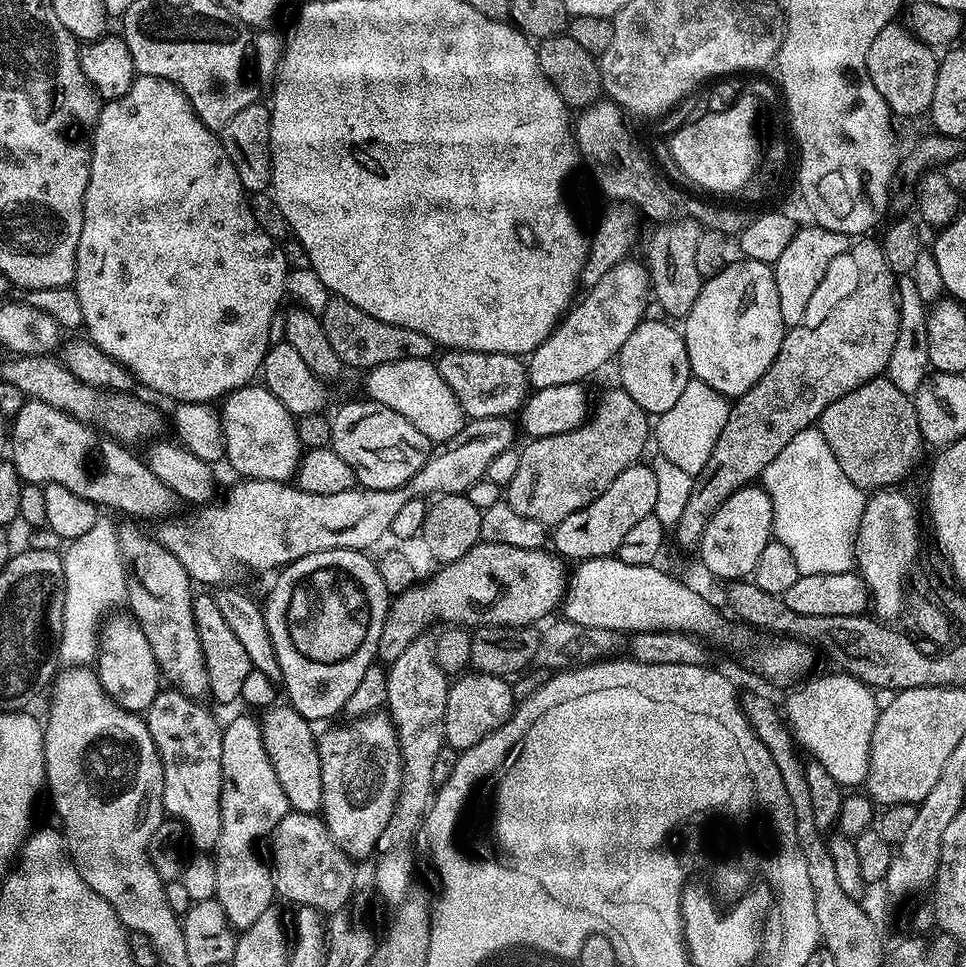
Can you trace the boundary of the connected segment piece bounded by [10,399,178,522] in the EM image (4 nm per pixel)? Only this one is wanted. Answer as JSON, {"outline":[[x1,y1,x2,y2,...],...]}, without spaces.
{"outline":[[25,399,22,410,11,417,10,424,10,459,21,481,41,486,66,486,66,490,78,494,78,498,86,498,101,509,125,512,128,515,125,517,137,521,160,522,173,515,171,512,178,505,178,497,172,493,170,486,153,474,147,463,132,453,135,451,131,447,105,436,93,425,84,424,62,410,54,410,54,406,46,406,46,402,29,399]]}

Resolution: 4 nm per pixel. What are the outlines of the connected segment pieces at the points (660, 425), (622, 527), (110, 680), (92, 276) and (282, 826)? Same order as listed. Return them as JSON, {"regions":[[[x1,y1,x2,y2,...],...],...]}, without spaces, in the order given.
{"regions":[[[692,378,673,408,659,413,657,420,660,421,657,424,655,421,654,444,660,447,659,455,674,462,674,466,679,466,681,470,686,470,686,474,696,477,702,466,706,466,706,458,710,458,718,434,722,434,722,426,726,426,729,407,729,397]],[[644,462,631,464,614,478,614,482,610,482,610,486,606,486,606,490,602,490,602,494,598,494,598,498,594,498,594,502,582,506,582,510,574,510,570,518,562,518,562,522,551,529,551,547,568,562,616,556,626,533,641,518,653,515,654,502,658,502,658,481,654,478,654,470]],[[128,614,112,616,108,621,103,621,98,632,94,671,109,698,118,702,118,706,137,714,147,713,162,690,162,677,154,650,150,650,150,642,146,642,146,634,142,634,140,625]],[[137,75,136,81,130,90,126,90,126,94,122,94,122,98,114,98,101,107,96,127,90,133,90,147,90,178,84,195,84,221,76,247,74,281,78,302,82,302,83,331,87,339,93,340,103,352,110,354,110,358,131,372,137,385,145,384,150,391,157,392,160,396,169,396,172,402,206,404,219,401,229,392,247,388,264,367,264,356,273,339,272,319,276,316,280,299,285,299,286,296,284,279,290,264,284,261,281,245,260,229,260,223,252,213,249,197,238,178,238,170,234,170,234,162,230,162,226,150,221,146,219,135,207,128,202,118,198,118,182,89,157,76]],[[289,811,278,822,270,837,270,867,276,883,277,897,293,900,293,905,313,908,321,914,335,914,349,907,348,899,356,888,353,861,339,848,323,819,315,812]]]}

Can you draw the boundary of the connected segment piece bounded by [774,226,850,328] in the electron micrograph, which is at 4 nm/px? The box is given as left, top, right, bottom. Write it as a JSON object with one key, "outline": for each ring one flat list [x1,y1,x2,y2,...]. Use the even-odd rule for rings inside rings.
{"outline":[[815,226,797,227,794,238,790,238,790,246,786,246,782,258,778,258,778,262,774,265,778,286,778,310,782,310,784,325,788,328,796,328,802,323,810,297,814,295,814,290,818,290,818,282,826,278,826,270,830,267,830,262,834,262,838,254,846,251,849,243,849,236,838,234,834,230]]}

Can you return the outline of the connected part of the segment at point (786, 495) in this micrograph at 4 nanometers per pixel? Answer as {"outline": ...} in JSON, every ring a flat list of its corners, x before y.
{"outline":[[819,427,802,430,794,434,790,442,786,442,782,454,778,454,778,458,766,466,762,487,772,510,772,535,778,542,782,542,782,546,786,546,786,550,790,550,790,554,794,554,794,562,798,562,801,576,853,571,858,522,862,522,866,492,854,486,850,478,846,478,842,466,838,466,838,458,834,458,834,450,826,446,826,438,822,438]]}

